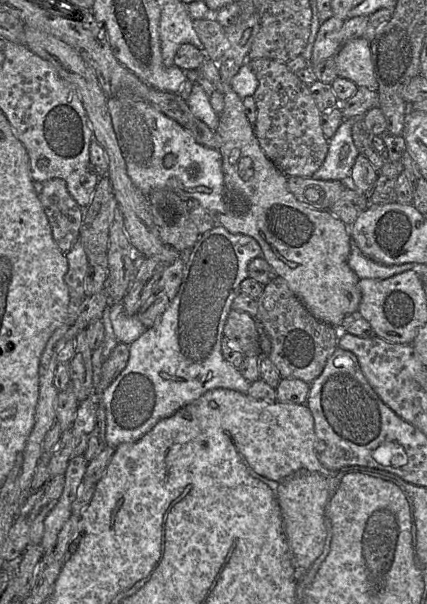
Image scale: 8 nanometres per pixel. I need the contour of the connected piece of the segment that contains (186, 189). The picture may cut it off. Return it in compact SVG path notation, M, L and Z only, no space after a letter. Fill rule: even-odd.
M118 92L109 97L107 107L127 174L144 195L158 189L169 189L183 199L195 198L214 215L224 211L222 156L217 149L199 144L176 120L130 92ZM192 163L199 165L195 178L190 177L187 171Z

